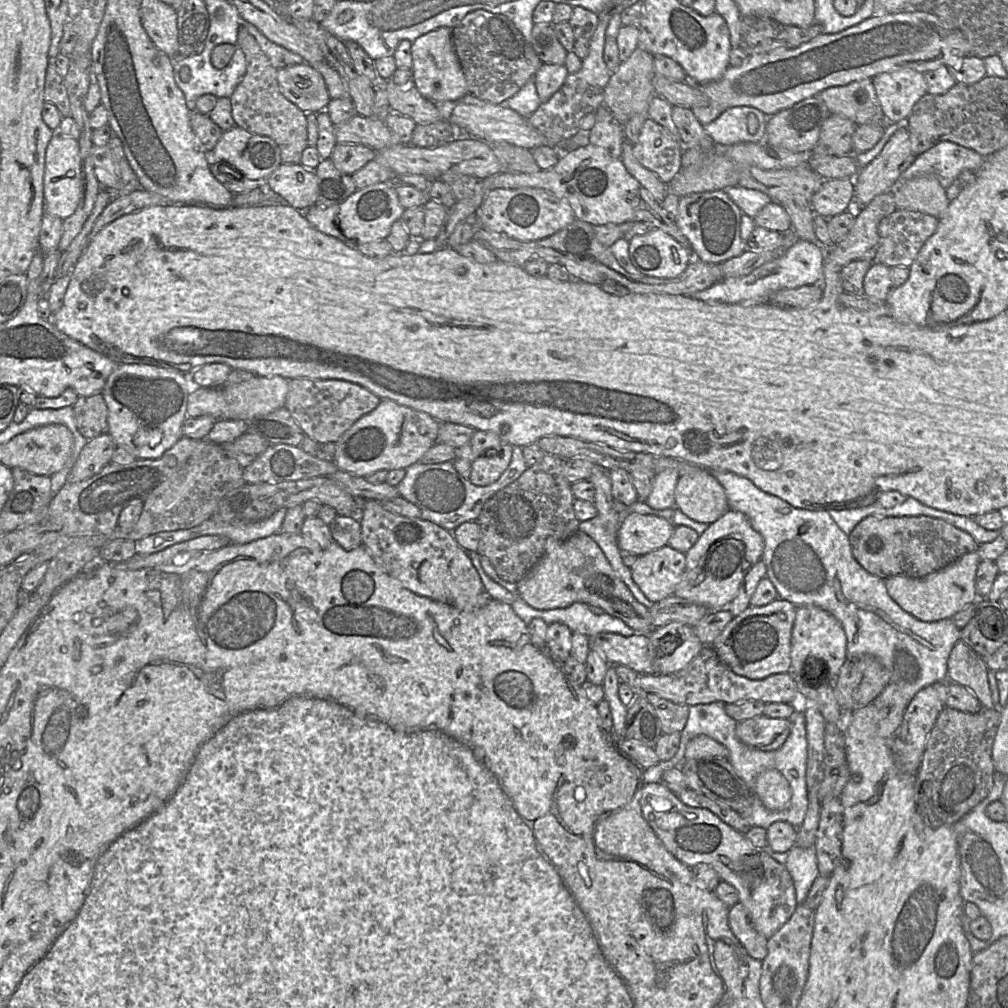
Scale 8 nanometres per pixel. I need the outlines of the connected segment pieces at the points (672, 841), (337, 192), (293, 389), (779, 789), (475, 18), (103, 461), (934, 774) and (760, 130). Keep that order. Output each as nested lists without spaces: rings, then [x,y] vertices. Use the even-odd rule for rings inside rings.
[[[648,783],[643,786],[640,798],[642,815],[667,850],[688,867],[698,863],[710,865],[718,874],[720,880],[732,885],[738,892],[739,902],[746,908],[754,929],[769,939],[792,916],[797,904],[795,888],[791,875],[784,864],[771,858],[767,849],[758,849],[739,832],[722,821],[716,814],[705,808],[690,807],[684,804],[678,796],[662,783]]]
[[[323,159],[315,169],[318,198],[315,205],[329,207],[343,202],[357,188],[351,175],[335,168],[331,159]]]
[[[294,378],[289,382],[285,407],[305,435],[318,444],[335,443],[359,418],[374,410],[381,400],[367,388],[350,381]]]
[[[776,769],[761,772],[755,783],[755,795],[770,810],[784,810],[791,800],[791,788],[787,779]]]
[[[478,9],[467,13],[452,29],[456,55],[469,93],[479,99],[501,104],[534,78],[542,61],[513,22],[503,14]]]
[[[109,433],[89,439],[70,471],[66,483],[80,482],[98,473],[111,462],[116,448],[117,445]]]
[[[997,707],[977,713],[942,709],[927,738],[916,779],[917,808],[928,825],[953,825],[989,794],[994,785],[992,747],[999,722]]]
[[[735,106],[721,113],[714,121],[703,125],[716,145],[760,142],[766,139],[767,116],[757,108]]]

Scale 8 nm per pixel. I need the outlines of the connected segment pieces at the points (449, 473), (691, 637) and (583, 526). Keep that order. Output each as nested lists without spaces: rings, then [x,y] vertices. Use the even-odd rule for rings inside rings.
[[[514,446],[509,466],[501,477],[488,486],[476,486],[462,477],[452,461],[421,464],[415,463],[406,468],[403,480],[396,486],[400,497],[411,502],[420,510],[419,519],[430,521],[450,532],[465,522],[475,521],[484,503],[496,492],[516,481],[528,469],[524,459],[523,447]]]
[[[670,622],[660,628],[655,628],[647,634],[651,643],[653,658],[653,675],[668,675],[684,669],[705,646],[695,634],[693,627]],[[676,642],[676,648],[671,654],[655,658],[655,647]]]
[[[643,501],[628,506],[627,511],[611,511],[609,514],[598,515],[587,521],[580,521],[578,531],[590,536],[600,547],[613,571],[631,591],[634,598],[643,606],[650,609],[655,603],[651,602],[639,589],[632,578],[631,569],[622,560],[623,553],[617,545],[617,532],[622,521],[630,513],[655,515],[655,509],[650,509]]]

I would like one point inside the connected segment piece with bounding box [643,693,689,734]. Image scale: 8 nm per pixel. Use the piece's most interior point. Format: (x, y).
(673, 717)

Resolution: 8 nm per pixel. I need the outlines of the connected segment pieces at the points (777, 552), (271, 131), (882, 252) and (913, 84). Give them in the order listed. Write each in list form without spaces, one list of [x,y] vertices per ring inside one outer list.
[[[712,472],[725,490],[729,508],[743,513],[752,527],[764,540],[761,561],[767,568],[767,578],[775,586],[778,599],[786,600],[796,607],[811,605],[832,614],[842,625],[847,638],[847,659],[872,655],[888,670],[890,682],[895,683],[907,705],[916,693],[936,682],[948,680],[948,658],[954,645],[960,640],[960,629],[950,618],[924,622],[904,611],[888,594],[884,580],[867,572],[854,558],[848,536],[856,525],[869,516],[902,517],[930,516],[942,519],[969,535],[980,545],[992,542],[999,536],[997,530],[986,530],[974,522],[972,517],[952,514],[928,507],[918,500],[906,500],[892,508],[883,508],[874,503],[864,508],[840,511],[810,511],[798,509],[756,487],[749,479],[731,472]]]
[[[240,28],[238,32],[238,43],[245,54],[247,68],[243,79],[230,96],[231,114],[235,126],[241,127],[252,134],[272,139],[279,147],[281,164],[299,164],[303,150],[308,146],[306,113],[283,96],[277,80],[278,70],[271,65],[255,38],[245,28]]]
[[[897,209],[878,224],[879,246],[875,261],[889,267],[910,267],[920,249],[937,229],[936,217]]]
[[[903,69],[872,78],[879,104],[887,122],[904,123],[916,102],[927,93],[924,73]]]

